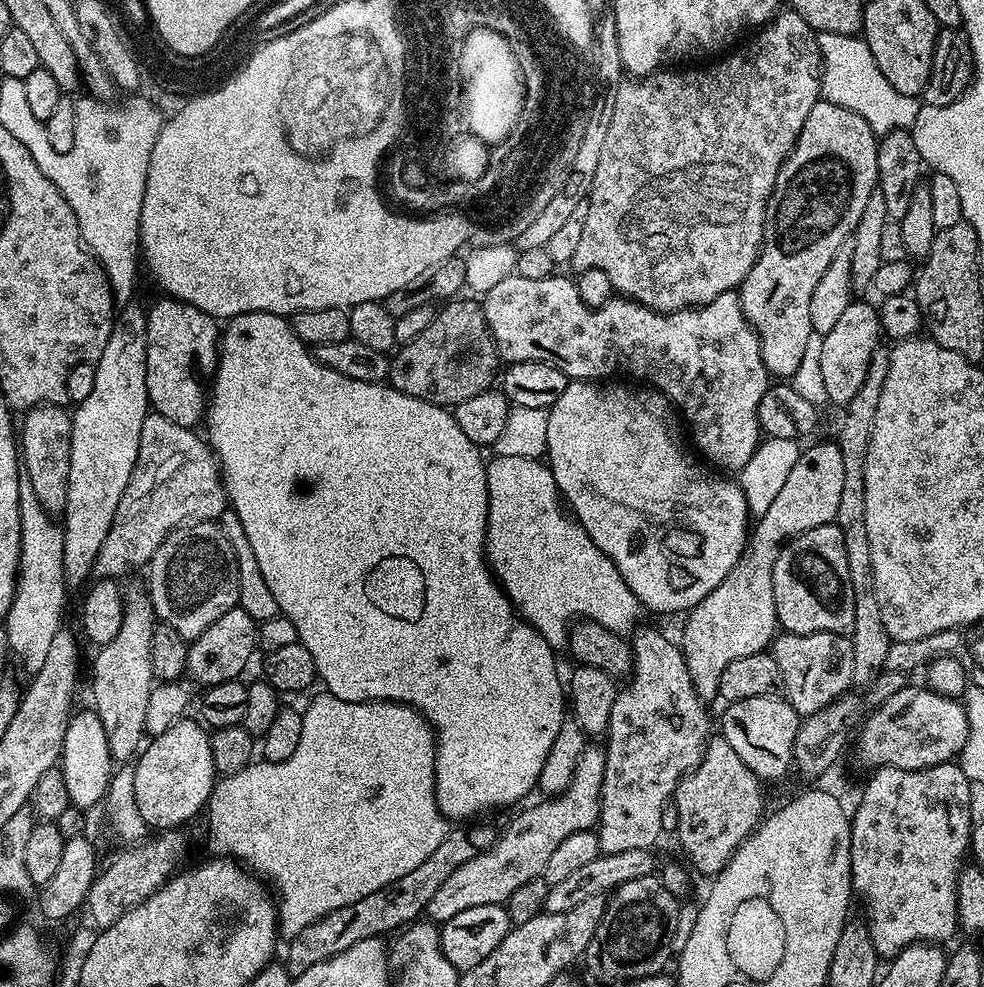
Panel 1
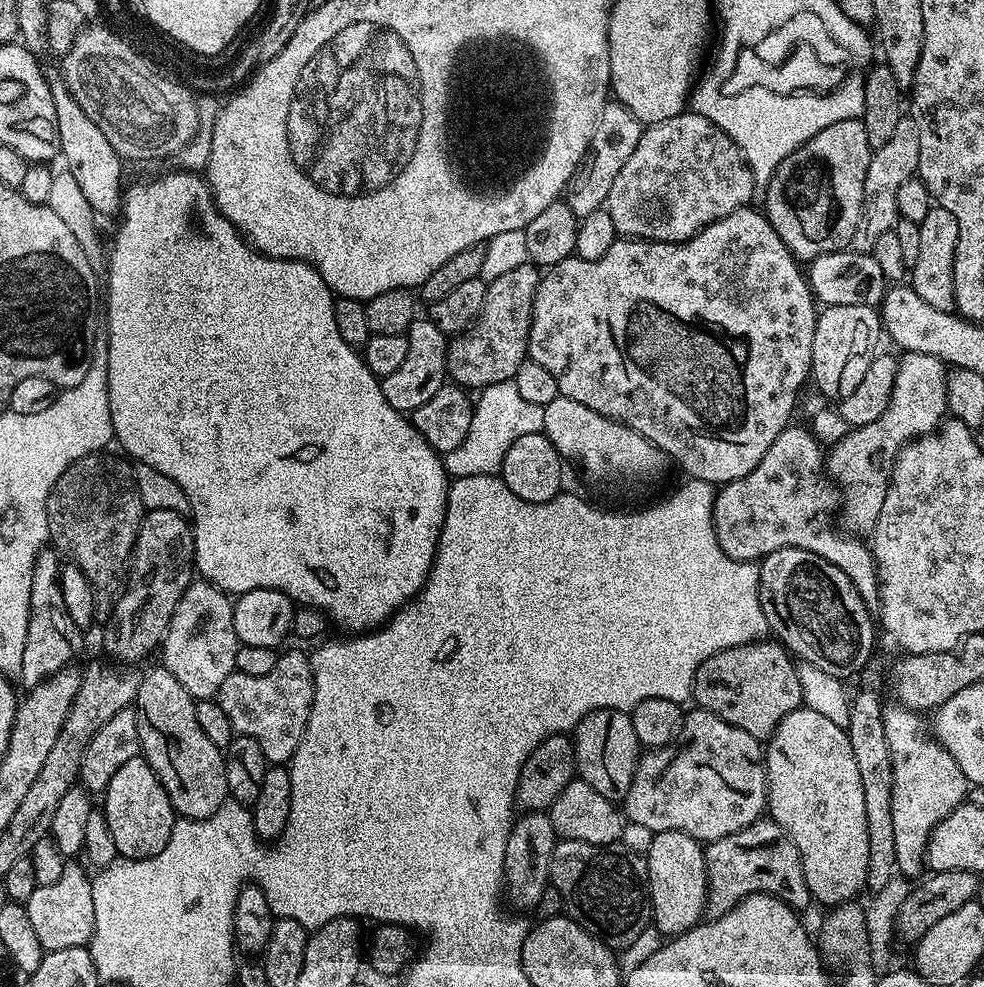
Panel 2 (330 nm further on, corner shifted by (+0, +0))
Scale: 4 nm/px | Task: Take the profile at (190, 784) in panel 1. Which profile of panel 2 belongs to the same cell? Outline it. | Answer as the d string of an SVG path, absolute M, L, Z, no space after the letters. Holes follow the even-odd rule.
M137 754L122 762L114 775L107 777L106 783L108 789L104 792L102 811L110 830L110 838L114 838L117 857L149 860L152 856L157 856L166 842L170 842L170 834L178 817L154 770L146 763L143 755Z

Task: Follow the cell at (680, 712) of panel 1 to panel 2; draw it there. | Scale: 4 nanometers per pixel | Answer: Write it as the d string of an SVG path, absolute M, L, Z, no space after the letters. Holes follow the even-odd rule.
M699 706L683 717L674 747L653 748L641 755L634 782L624 795L622 812L629 821L646 826L652 833L681 832L701 842L726 838L765 815L768 774L764 770L764 748L746 730L730 726L722 718Z

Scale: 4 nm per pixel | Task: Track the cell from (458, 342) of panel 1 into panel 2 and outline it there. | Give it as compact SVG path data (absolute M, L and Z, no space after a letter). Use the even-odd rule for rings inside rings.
M535 264L514 266L502 278L494 278L483 289L484 303L467 332L457 335L448 346L448 375L451 383L465 390L483 390L507 380L515 381L518 366L528 355L528 335L532 325L532 303L541 273Z

